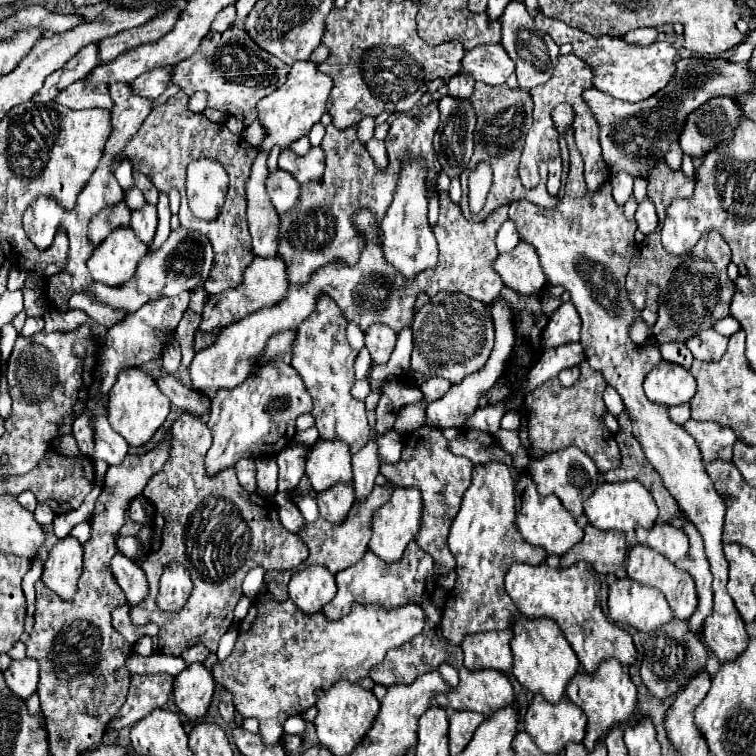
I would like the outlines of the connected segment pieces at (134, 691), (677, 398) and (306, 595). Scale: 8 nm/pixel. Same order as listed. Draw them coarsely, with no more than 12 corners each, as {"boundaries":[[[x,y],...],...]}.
{"boundaries":[[[131,676],[129,696],[107,730],[133,726],[165,708],[175,678]],[[661,362],[643,388],[651,402],[681,406],[697,392],[687,368]],[[307,566],[289,580],[289,598],[305,614],[335,598],[335,576]]]}

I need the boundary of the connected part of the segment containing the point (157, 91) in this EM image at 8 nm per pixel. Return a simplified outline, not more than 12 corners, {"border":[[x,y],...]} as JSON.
{"border":[[171,66],[145,72],[131,90],[155,100],[169,86]]}

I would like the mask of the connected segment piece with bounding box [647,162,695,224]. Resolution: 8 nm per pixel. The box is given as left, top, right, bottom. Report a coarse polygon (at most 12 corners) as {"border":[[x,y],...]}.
{"border":[[659,162],[649,174],[647,196],[659,222],[673,198],[691,198],[695,180]]}

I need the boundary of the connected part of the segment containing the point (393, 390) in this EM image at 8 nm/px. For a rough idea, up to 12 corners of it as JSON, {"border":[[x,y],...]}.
{"border":[[395,376],[383,386],[375,410],[377,434],[393,428],[401,406],[425,402],[421,390]]}

